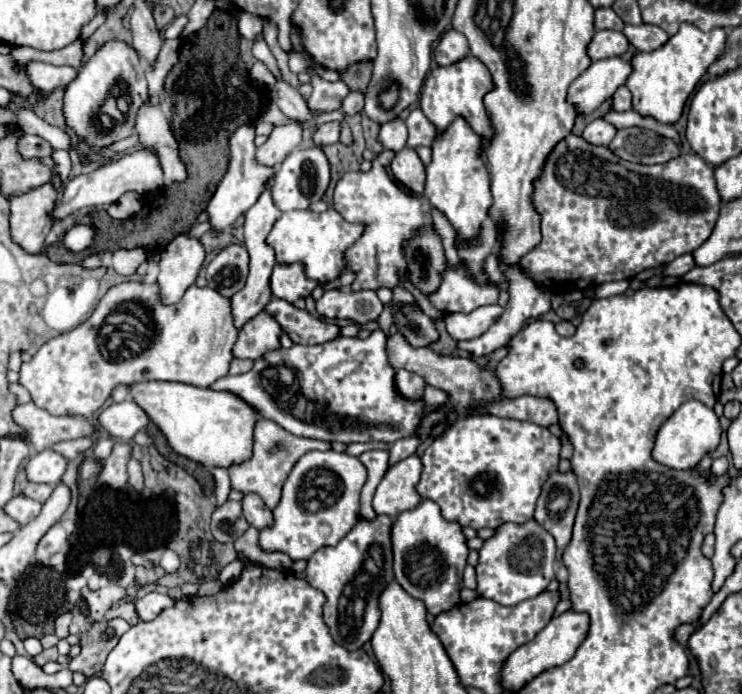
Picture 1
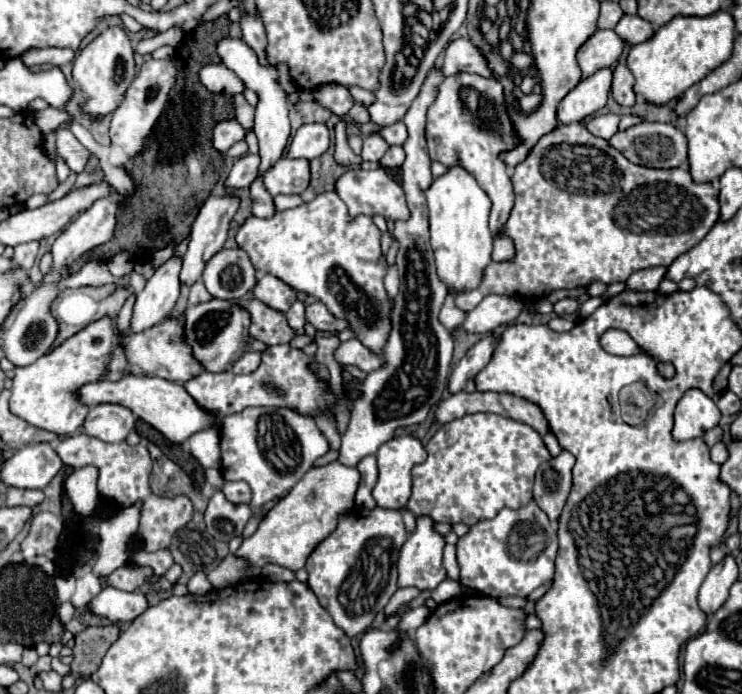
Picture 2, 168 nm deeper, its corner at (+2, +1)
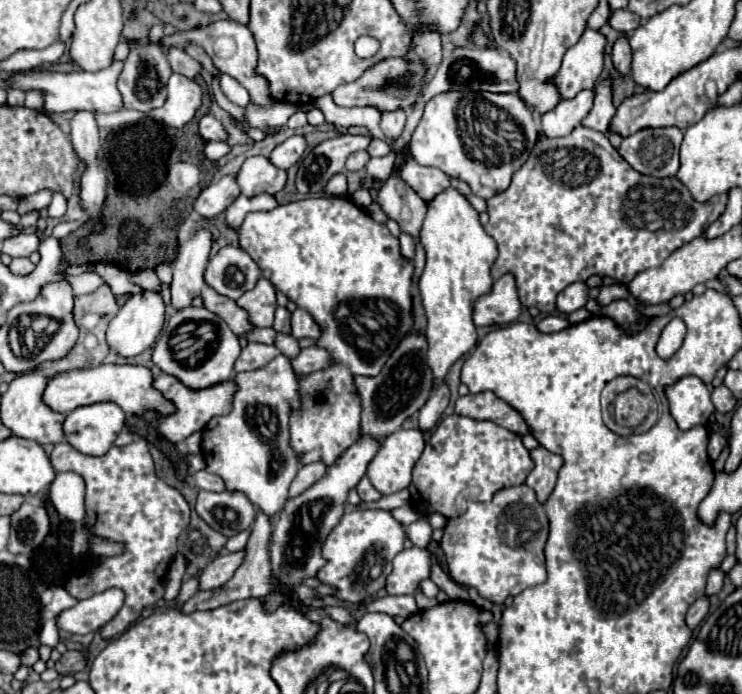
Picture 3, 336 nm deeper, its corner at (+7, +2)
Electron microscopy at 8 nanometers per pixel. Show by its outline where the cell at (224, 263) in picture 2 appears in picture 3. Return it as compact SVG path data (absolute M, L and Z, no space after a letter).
M224 246L210 258L204 280L218 294L238 300L244 292L252 290L260 278L260 270L250 254L242 248Z

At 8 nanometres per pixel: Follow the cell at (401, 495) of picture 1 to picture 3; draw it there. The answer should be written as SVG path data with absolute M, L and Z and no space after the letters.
M400 428L384 438L380 450L368 464L368 480L382 494L394 494L410 486L410 470L424 450L420 430Z

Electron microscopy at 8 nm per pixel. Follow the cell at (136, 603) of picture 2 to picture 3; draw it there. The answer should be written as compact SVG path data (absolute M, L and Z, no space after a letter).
M108 588L92 598L80 600L74 608L64 610L58 616L58 628L70 634L88 634L110 622L124 606L124 592Z

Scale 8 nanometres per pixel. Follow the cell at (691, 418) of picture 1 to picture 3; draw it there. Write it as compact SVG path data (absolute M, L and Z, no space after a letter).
M684 376L676 384L666 388L670 402L670 414L680 430L690 430L698 424L706 424L714 414L714 404L706 384L696 376Z

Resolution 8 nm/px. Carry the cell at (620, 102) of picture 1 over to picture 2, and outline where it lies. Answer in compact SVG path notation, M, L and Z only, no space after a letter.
M619 63L615 69L613 69L613 87L611 87L611 93L615 97L615 101L619 105L625 105L625 107L631 107L635 103L635 93L633 93L633 83L635 83L635 77L633 73L629 71L629 67L625 63Z

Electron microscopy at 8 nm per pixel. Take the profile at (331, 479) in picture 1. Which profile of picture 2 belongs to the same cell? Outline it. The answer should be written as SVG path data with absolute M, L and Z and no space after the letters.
M337 461L325 467L313 467L261 521L257 531L243 541L235 557L249 561L253 567L277 563L289 569L301 569L309 553L337 527L339 515L353 507L353 497L361 479L359 471Z

